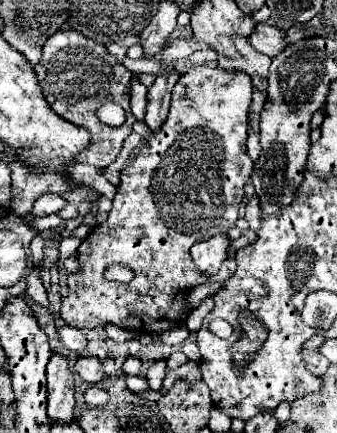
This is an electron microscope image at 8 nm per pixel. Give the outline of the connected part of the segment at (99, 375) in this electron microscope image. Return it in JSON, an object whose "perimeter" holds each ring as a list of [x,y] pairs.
{"perimeter":[[[79,356],[75,364],[75,372],[89,384],[99,384],[107,378],[103,370],[103,362],[95,356]]]}

